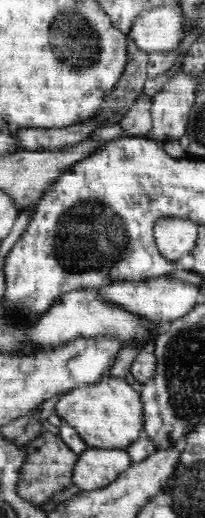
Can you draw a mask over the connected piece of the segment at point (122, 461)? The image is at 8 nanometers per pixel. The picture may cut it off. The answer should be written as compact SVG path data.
M89 448L81 455L74 471L76 485L82 490L97 491L114 484L131 466L127 449Z

